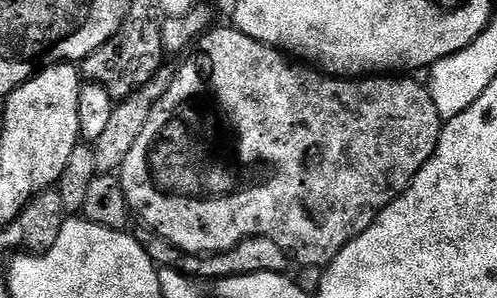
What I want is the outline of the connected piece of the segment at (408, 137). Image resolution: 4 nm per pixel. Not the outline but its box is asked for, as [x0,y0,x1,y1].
[117,27,445,267]

